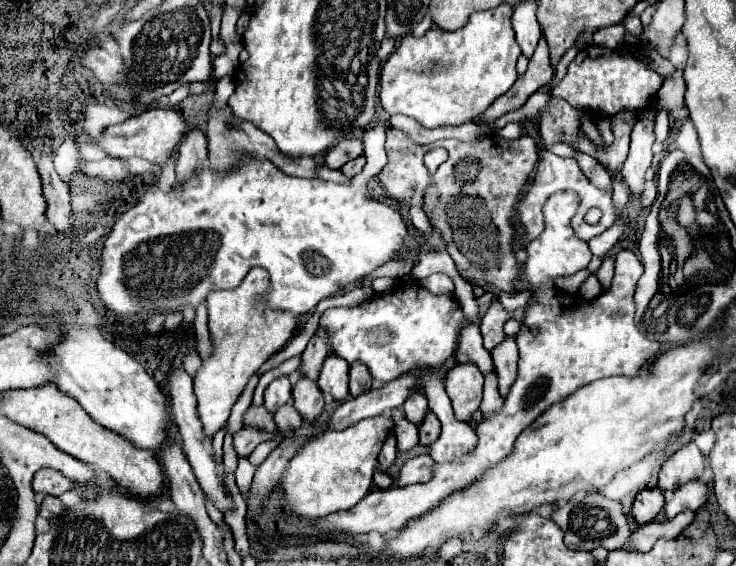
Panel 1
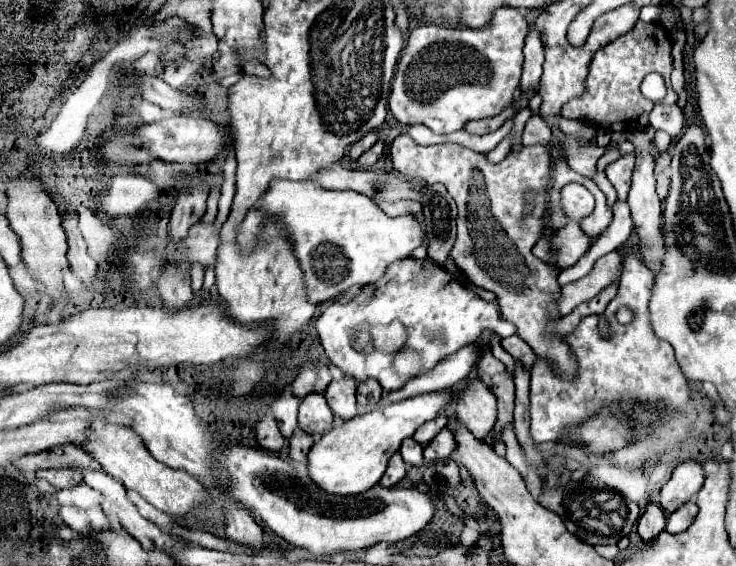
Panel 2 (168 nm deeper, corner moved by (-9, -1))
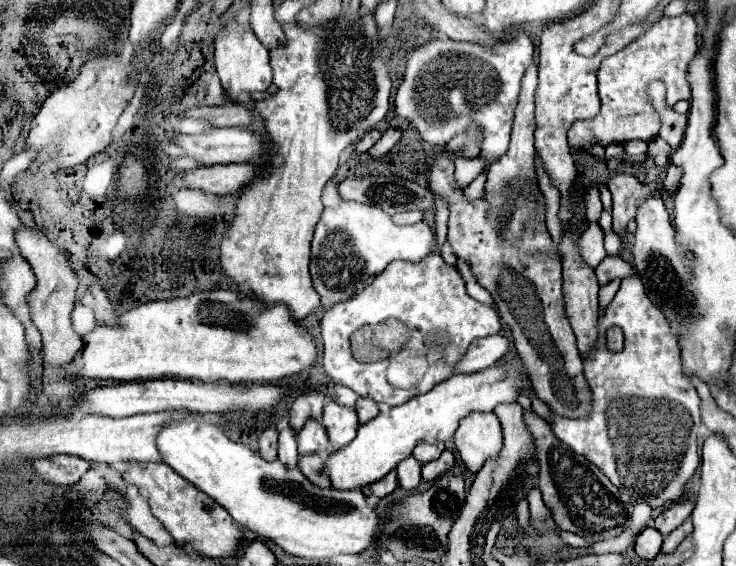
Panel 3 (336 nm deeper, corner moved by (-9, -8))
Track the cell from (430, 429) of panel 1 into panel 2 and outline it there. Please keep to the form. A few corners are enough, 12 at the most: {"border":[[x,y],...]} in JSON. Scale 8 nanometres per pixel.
{"border":[[441,429],[425,445],[427,461],[447,459],[455,449],[451,429]]}

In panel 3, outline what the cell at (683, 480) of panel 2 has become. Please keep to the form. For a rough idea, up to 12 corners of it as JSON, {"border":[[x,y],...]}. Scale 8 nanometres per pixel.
{"border":[[679,502],[655,518],[661,536],[671,534],[691,516],[693,504]]}

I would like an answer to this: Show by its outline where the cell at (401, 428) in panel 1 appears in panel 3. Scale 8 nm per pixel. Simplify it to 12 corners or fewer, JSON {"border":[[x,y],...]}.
{"border":[[411,456],[397,464],[399,488],[413,492],[421,482],[421,464]]}

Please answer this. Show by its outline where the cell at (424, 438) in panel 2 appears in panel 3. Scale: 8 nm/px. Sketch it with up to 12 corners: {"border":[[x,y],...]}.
{"border":[[419,444],[413,458],[419,464],[437,460],[443,444]]}

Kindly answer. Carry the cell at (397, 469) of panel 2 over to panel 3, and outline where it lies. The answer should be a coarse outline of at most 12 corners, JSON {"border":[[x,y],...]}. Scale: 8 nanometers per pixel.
{"border":[[395,470],[369,484],[367,496],[385,498],[397,488]]}

